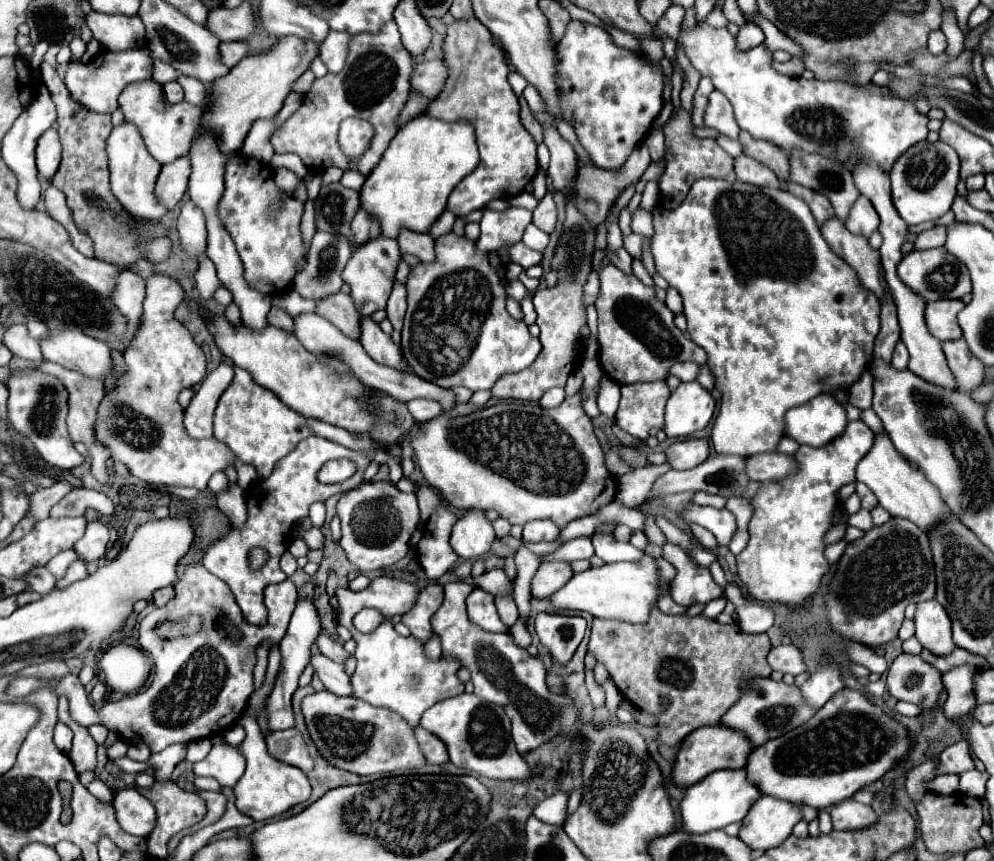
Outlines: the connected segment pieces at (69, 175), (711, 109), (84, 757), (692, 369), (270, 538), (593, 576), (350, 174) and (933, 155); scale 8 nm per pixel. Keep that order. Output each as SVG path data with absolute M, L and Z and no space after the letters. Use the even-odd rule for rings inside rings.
M42 61L40 65L40 77L58 107L58 135L62 141L62 163L58 167L58 173L52 177L52 185L56 185L66 195L76 225L90 235L94 243L94 257L114 265L130 265L130 261L142 257L136 249L136 237L164 237L166 229L160 223L138 221L130 217L110 193L110 173L104 151L104 141L112 129L110 113L96 113L76 103L64 81L58 77L56 69L50 67L46 61Z
M710 93L708 107L704 111L704 123L706 123L706 127L718 129L722 135L726 135L730 139L738 139L740 129L734 121L732 105L730 105L730 101L724 99L722 93Z
M62 695L60 697L60 705L58 705L58 719L62 721L62 723L66 723L70 729L72 729L72 733L74 733L74 747L70 749L70 759L74 761L74 767L76 767L76 771L78 773L82 773L82 771L94 771L94 767L96 767L96 741L90 737L90 733L88 733L88 729L86 727L82 727L82 725L78 725L72 717L70 717L70 713L68 713L68 699Z
M674 363L668 369L668 375L676 375L680 381L694 381L696 373L698 373L696 363Z
M308 437L304 441L298 443L298 447L294 451L290 451L284 459L280 459L270 475L270 479L258 481L254 483L254 491L252 497L248 497L248 517L246 523L242 527L230 527L218 541L210 543L200 565L204 565L212 575L224 579L230 589L236 593L236 601L244 613L244 619L248 623L266 623L266 607L262 603L264 595L264 587L270 583L282 583L286 579L286 575L282 573L282 569L278 567L278 559L282 557L282 553L288 549L290 537L288 533L294 529L294 525L298 525L300 519L308 517L308 509L312 503L316 501L326 501L328 497L336 495L336 493L344 493L348 489L352 489L356 483L354 475L342 483L332 483L332 485L322 485L316 475L320 471L320 467L330 461L330 459L342 459L348 457L350 461L356 463L358 471L354 475L358 475L358 481L362 483L362 475L364 471L360 471L362 467L366 469L366 465L370 463L368 457L354 453L334 441L322 439L322 437ZM252 547L264 547L270 555L268 563L264 565L264 569L260 571L250 571L248 563L246 563L246 555L248 549Z
M644 555L642 561L636 563L608 563L602 567L590 567L586 571L574 573L574 577L556 593L548 597L548 601L556 609L572 609L586 611L592 617L602 619L624 619L634 623L646 623L650 609L656 605L660 595L658 571L656 563L650 555Z
M344 171L342 179L340 179L340 185L342 185L342 187L352 187L352 189L358 189L358 191L360 191L364 179L366 179L366 177L360 175L358 171Z
M928 141L916 143L894 163L894 167L890 171L894 207L898 209L900 217L908 225L936 221L950 209L950 205L956 197L958 179L960 179L960 159L950 145L946 145L942 141L936 141L934 145L930 145ZM914 155L918 155L922 159L922 165L920 163L912 165Z

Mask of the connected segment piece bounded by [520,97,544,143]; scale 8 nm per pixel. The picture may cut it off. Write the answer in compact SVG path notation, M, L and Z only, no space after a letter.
M520 97L520 105L522 105L522 125L524 125L524 129L534 137L536 143L542 143L544 141L542 125L532 117L532 111L528 109L528 103L526 103L524 97Z

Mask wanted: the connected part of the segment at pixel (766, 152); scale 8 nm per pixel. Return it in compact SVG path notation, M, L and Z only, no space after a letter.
M740 133L738 141L744 149L744 155L748 155L748 157L760 161L762 165L770 167L780 181L792 183L790 181L790 163L780 149L774 149L774 145L766 145L764 141L750 137L750 133Z

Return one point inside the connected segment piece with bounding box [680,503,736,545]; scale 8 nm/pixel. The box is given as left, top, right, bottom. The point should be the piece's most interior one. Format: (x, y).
(721, 522)

